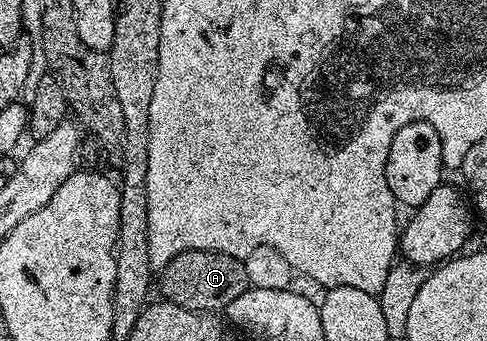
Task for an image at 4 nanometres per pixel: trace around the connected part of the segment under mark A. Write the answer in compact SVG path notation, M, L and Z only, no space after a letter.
M194 249L179 254L169 265L162 268L159 289L160 285L160 294L164 298L172 299L176 305L181 305L184 309L193 309L197 313L211 314L223 311L229 306L231 299L239 299L243 291L251 288L242 258Z

